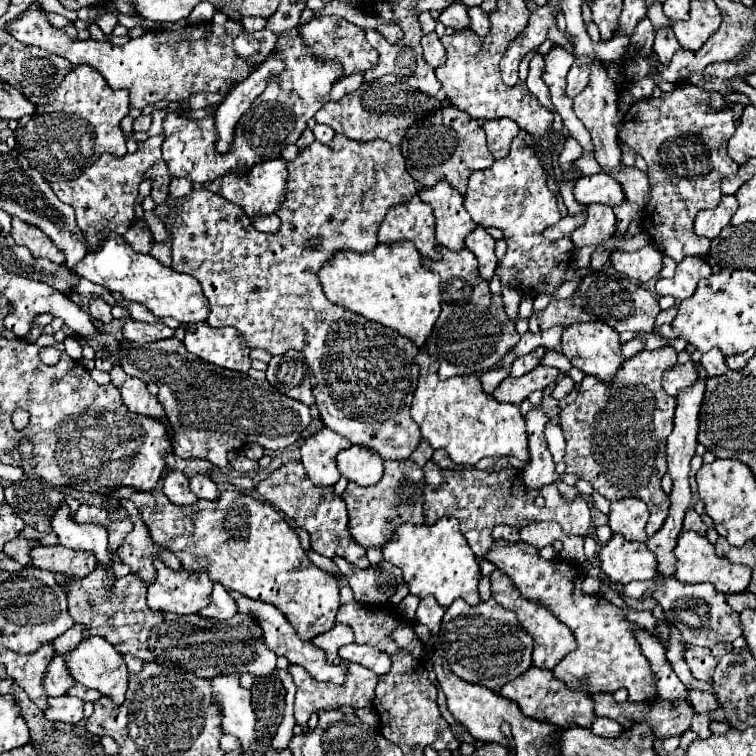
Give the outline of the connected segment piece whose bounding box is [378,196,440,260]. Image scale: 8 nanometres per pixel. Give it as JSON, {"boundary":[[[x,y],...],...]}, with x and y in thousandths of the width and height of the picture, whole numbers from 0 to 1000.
{"boundary":[[[553,259],[537,270],[516,275],[500,304],[500,320],[529,320],[542,317],[561,341],[579,344],[577,315],[574,315],[574,283],[571,272],[561,270]]]}

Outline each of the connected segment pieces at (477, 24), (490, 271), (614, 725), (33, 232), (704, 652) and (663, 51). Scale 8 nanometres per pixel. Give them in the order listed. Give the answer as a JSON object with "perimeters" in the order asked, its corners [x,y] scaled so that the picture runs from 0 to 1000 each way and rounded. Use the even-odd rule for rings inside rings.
{"perimeters":[[[[624,8],[619,13],[619,19],[622,19],[622,37],[624,40],[632,40],[632,45],[643,45],[643,40],[648,37],[646,19],[635,8]]],[[[630,299],[619,312],[616,312],[616,328],[622,328],[627,333],[627,339],[632,341],[635,349],[635,362],[640,370],[648,370],[656,360],[659,344],[653,336],[653,315],[643,307],[643,302]]],[[[786,950],[786,955],[780,958],[780,968],[791,971],[791,974],[812,974],[823,966],[823,960],[807,950]]],[[[19,288],[13,310],[19,320],[34,325],[45,341],[63,341],[74,349],[85,349],[85,336],[71,325],[71,320],[66,320],[66,315],[61,315],[61,310],[56,310],[56,304],[34,294],[24,294],[24,288]]],[[[947,852],[942,857],[910,857],[905,873],[907,878],[913,881],[913,889],[921,899],[929,899],[929,902],[939,902],[942,897],[942,889],[944,889],[944,881],[950,878],[950,870],[955,870],[955,865],[960,865],[960,860],[968,860],[968,852]]],[[[889,32],[884,34],[873,34],[868,40],[868,53],[865,53],[865,69],[870,71],[873,82],[886,82],[886,77],[892,74],[892,69],[897,69],[902,61],[897,58]]]]}

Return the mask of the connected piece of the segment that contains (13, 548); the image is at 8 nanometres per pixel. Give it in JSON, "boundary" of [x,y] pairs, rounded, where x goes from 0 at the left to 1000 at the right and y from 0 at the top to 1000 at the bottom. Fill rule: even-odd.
{"boundary":[[[19,712],[16,717],[11,717],[8,722],[5,722],[5,730],[11,730],[13,735],[19,735],[29,749],[34,749],[34,746],[40,746],[40,722],[48,722],[50,717],[48,714],[40,714],[40,720],[37,720],[37,714],[29,714],[29,712]]]}

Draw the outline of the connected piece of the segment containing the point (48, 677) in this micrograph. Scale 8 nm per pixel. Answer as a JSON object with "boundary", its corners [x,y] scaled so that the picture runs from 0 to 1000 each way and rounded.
{"boundary":[[[71,865],[66,878],[61,881],[56,905],[58,905],[58,913],[63,921],[82,921],[82,918],[87,918],[87,913],[93,907],[98,907],[98,897],[87,886],[87,878],[82,876],[79,865]]]}

